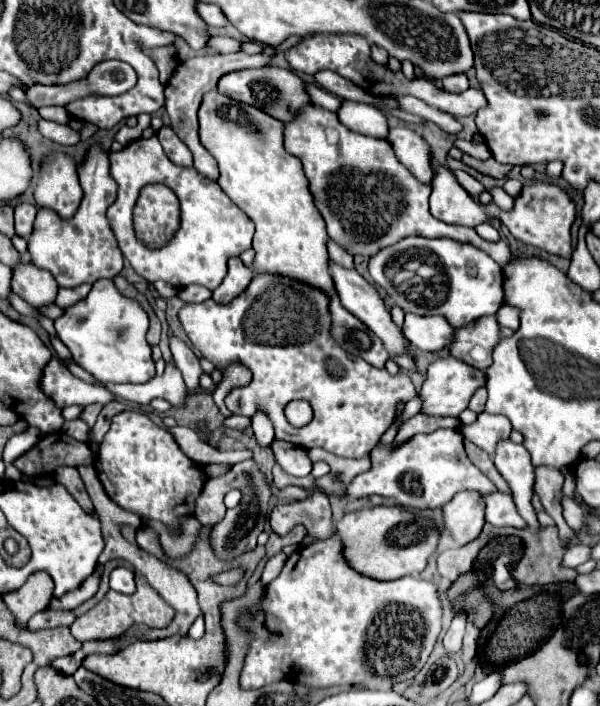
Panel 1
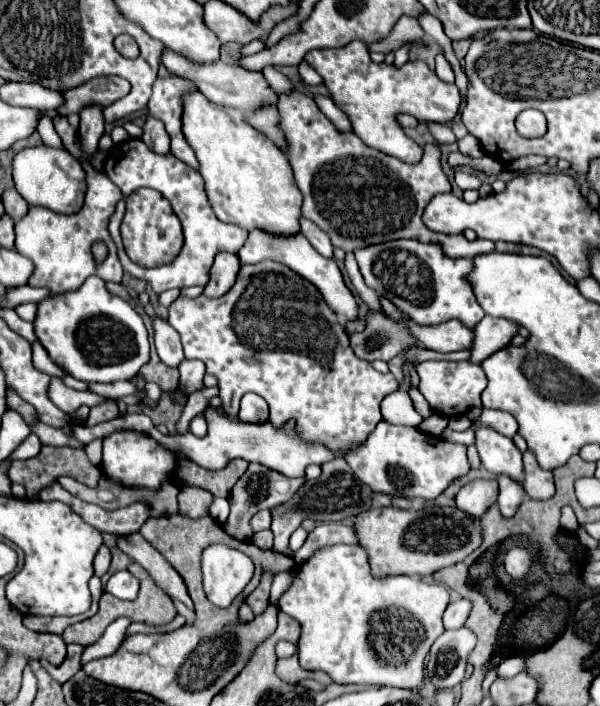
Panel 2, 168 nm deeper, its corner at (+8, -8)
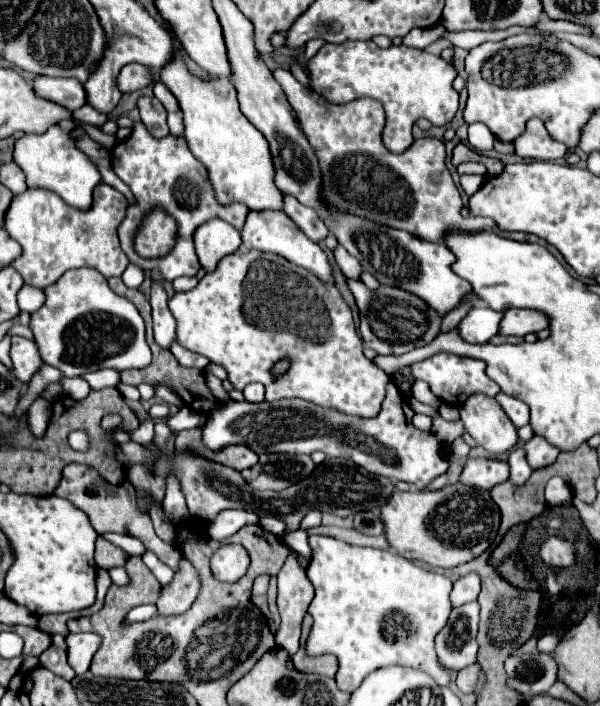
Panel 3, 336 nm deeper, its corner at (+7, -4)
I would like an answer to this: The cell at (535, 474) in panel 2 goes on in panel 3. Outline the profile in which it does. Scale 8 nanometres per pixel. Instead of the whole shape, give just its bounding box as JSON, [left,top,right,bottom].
[525,436,559,470]

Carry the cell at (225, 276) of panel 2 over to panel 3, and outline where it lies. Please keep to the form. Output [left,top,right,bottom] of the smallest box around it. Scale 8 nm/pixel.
[195,218,241,274]

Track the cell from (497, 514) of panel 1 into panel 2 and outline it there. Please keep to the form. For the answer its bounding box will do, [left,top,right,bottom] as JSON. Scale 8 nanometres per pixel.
[496,476,526,518]

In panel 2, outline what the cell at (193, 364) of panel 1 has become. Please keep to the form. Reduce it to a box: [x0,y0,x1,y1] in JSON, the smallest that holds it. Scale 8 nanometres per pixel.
[154,316,184,368]

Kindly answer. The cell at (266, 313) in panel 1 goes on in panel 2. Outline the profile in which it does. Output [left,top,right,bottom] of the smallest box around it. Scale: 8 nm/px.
[168,260,398,454]

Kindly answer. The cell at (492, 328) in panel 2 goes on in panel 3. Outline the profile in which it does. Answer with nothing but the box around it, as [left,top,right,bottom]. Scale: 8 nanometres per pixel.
[499,308,549,336]

